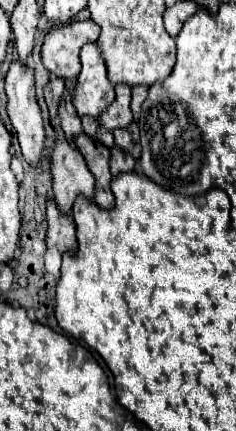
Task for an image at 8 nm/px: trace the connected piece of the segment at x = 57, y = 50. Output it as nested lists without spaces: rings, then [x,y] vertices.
[[[75,21],[51,29],[43,41],[41,57],[47,71],[61,79],[75,79],[81,71],[79,51],[85,43],[95,43],[99,25],[93,21]]]

